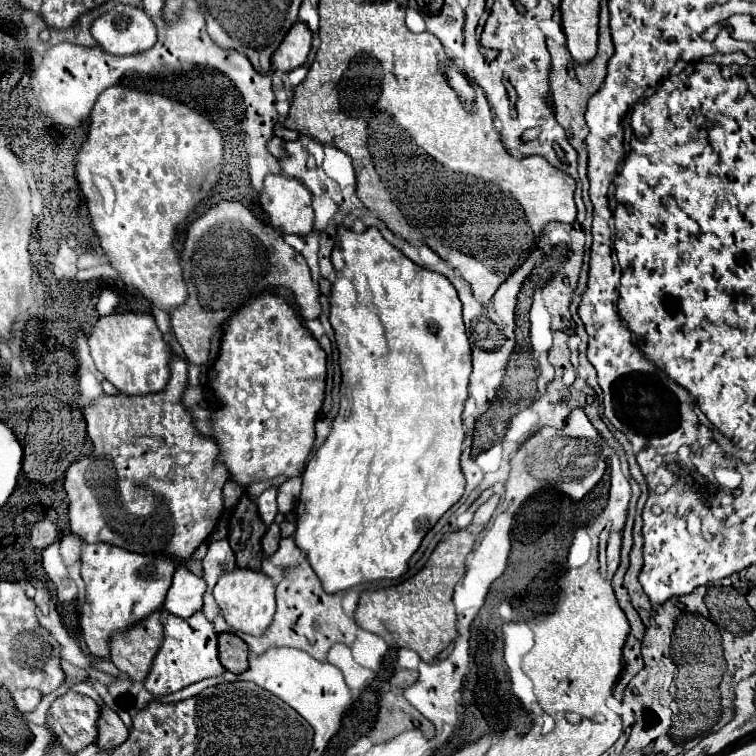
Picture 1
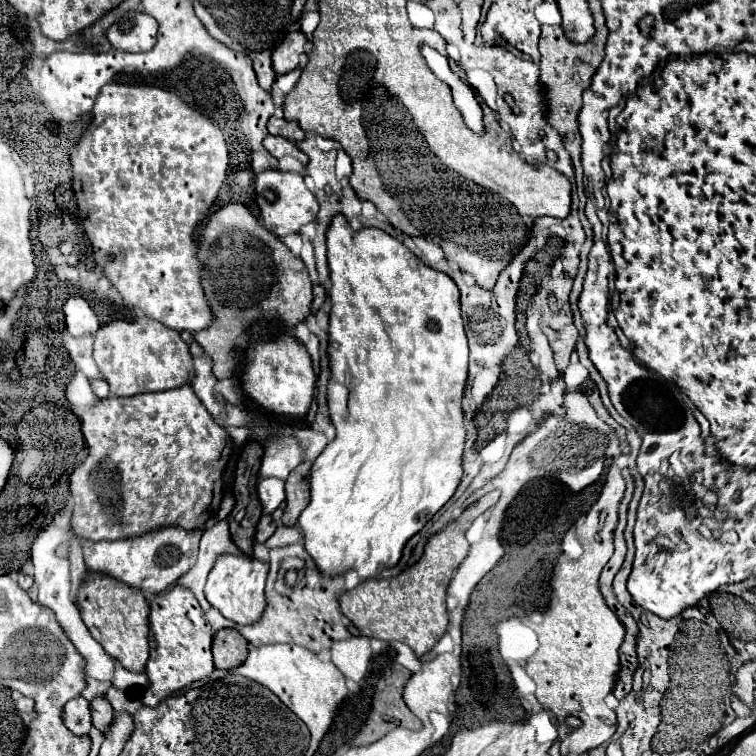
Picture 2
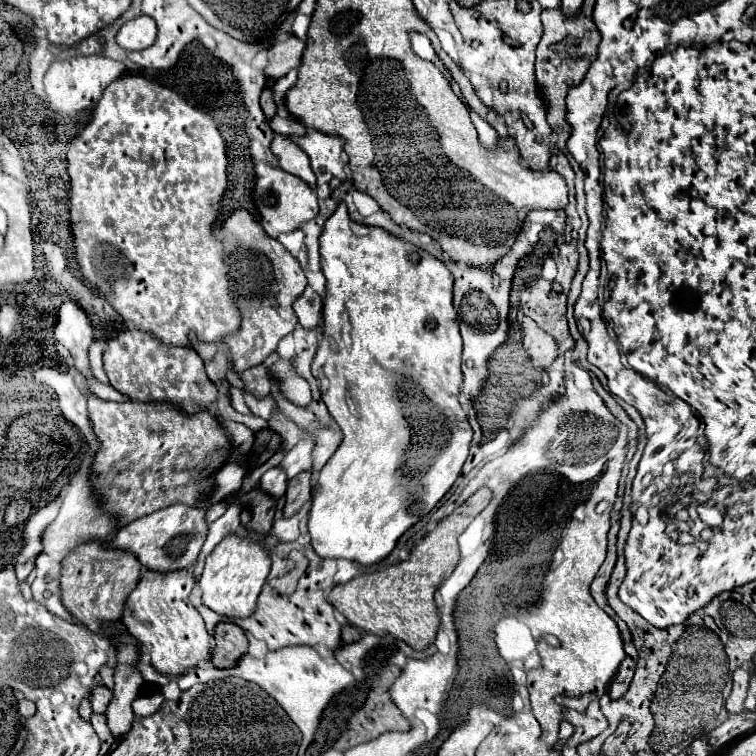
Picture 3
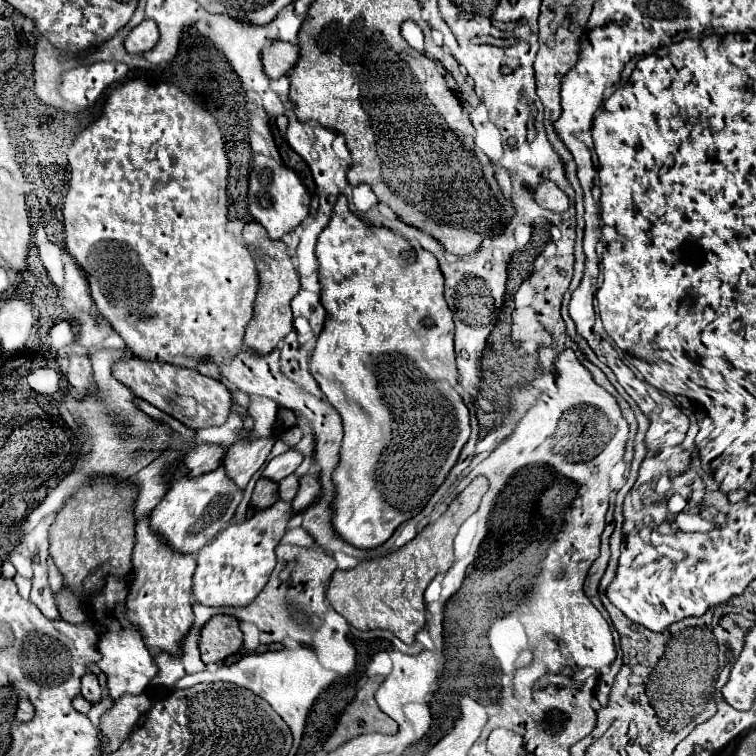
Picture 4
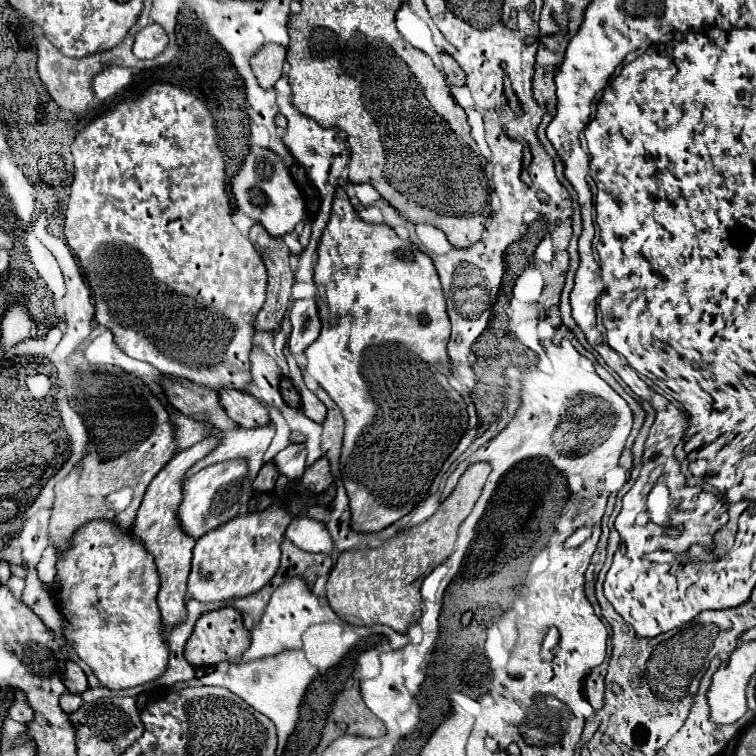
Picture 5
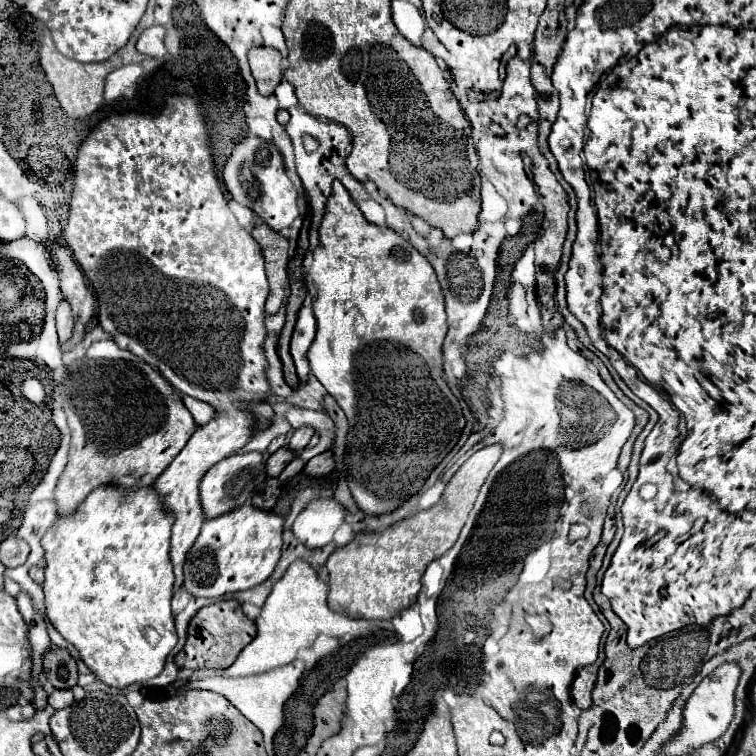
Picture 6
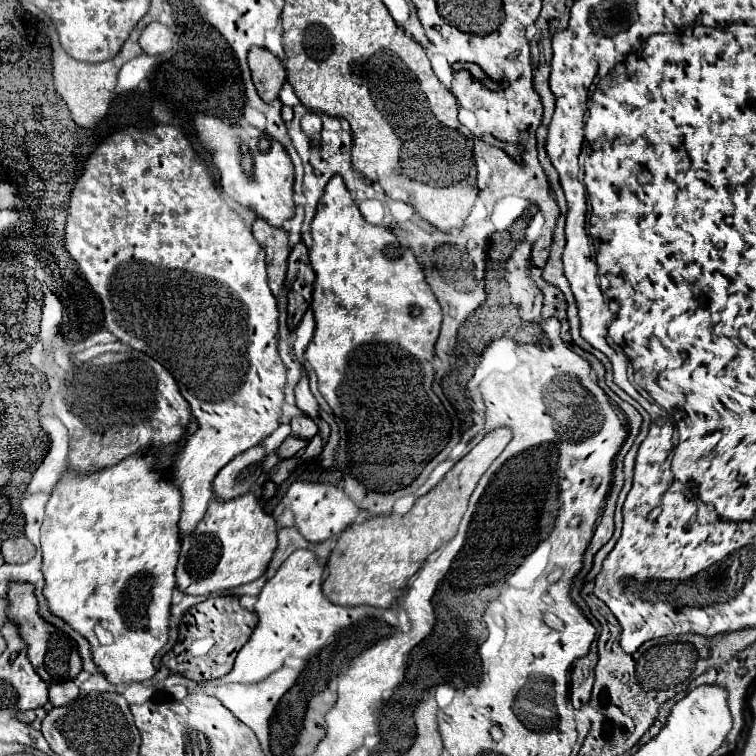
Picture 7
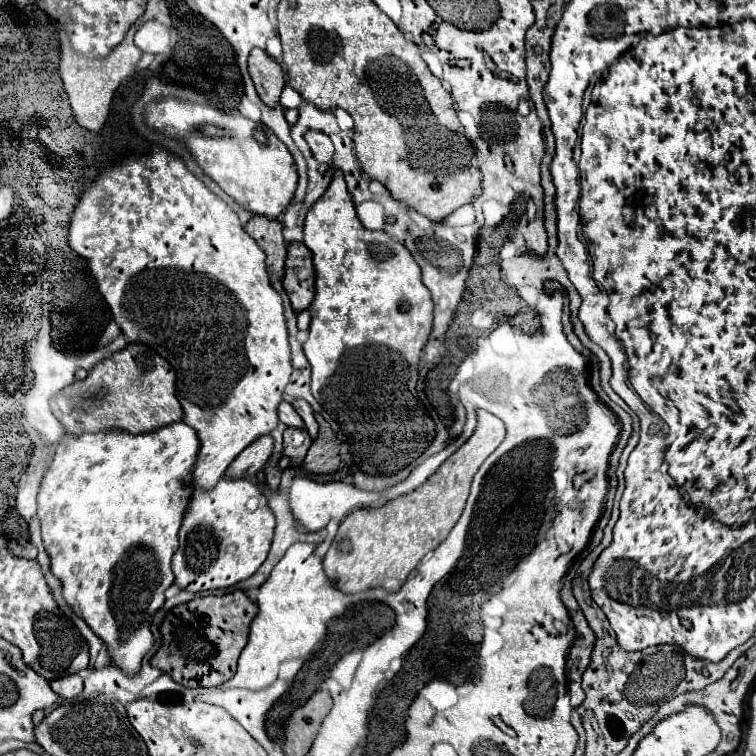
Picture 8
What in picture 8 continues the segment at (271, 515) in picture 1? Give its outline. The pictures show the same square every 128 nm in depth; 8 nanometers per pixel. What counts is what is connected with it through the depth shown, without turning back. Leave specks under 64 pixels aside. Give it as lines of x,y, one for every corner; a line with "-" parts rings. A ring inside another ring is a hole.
282,402
280,408
278,408
278,414
280,414
280,420
282,420
286,426
290,426
290,428
304,428
302,418
300,418
298,412
292,408
292,404

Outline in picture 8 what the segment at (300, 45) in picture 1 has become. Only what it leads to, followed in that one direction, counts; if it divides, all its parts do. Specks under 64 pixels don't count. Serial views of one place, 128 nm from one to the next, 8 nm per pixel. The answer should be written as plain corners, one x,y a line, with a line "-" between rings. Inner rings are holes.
252,50
248,58
248,72
254,80
256,92
260,100
274,108
280,100
282,88
284,88
284,70
282,66
264,50

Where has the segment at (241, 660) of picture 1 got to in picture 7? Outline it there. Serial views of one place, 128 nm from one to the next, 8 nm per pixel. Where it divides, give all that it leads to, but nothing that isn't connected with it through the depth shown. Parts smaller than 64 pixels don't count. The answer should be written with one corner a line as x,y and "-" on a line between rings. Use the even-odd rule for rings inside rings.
238,596
208,598
192,606
184,614
178,642
168,654
164,654
162,662
172,672
178,672
196,682
220,678
232,670
238,650
248,642
254,628
256,628
256,614
244,610
238,602

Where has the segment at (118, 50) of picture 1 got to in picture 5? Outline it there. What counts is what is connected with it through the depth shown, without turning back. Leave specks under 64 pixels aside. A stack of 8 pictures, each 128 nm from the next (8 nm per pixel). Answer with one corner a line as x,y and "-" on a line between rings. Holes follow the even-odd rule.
148,24
136,34
132,52
138,58
154,58
160,52
164,52
166,46
168,46
168,36
164,28
160,24

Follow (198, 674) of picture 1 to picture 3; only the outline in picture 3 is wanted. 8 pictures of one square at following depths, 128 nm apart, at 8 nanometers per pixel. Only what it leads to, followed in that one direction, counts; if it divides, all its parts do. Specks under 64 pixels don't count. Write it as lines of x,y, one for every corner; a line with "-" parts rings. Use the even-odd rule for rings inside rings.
190,570
178,572
144,572
136,590
130,594
124,610
124,626
134,638
138,638
150,652
152,666
166,676
182,676
194,670
200,662
210,660
210,636
204,628
204,620
190,604
190,592
194,588
194,576
-
152,694
152,696
146,696
146,698
136,698
132,708
134,708
136,716
150,716
162,706
162,702
164,702
162,694

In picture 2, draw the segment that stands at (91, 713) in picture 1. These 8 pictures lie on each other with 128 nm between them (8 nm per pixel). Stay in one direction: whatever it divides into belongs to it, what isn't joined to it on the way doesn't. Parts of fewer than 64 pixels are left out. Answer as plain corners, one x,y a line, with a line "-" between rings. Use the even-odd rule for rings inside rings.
76,696
74,700
66,702
62,708
62,716
64,716
64,724
70,732
74,732
76,736
86,736
92,728
90,722
90,702
82,696

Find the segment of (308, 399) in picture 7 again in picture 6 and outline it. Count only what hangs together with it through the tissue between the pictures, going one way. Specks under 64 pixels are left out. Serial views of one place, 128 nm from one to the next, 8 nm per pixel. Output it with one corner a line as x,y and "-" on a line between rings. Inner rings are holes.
302,306
298,310
298,320
296,320
296,326
294,326
294,332
292,332
292,340
290,340
290,354
294,358
300,384
306,384
308,374
310,374
306,352
308,352
314,336
316,336
314,312
312,312
310,306

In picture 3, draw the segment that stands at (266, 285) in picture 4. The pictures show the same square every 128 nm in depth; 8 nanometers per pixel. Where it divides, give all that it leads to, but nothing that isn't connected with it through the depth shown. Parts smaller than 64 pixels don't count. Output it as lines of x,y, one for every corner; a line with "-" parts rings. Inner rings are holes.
234,210
222,222
222,244
230,258
232,296
242,312
238,332
226,336
224,344
230,350
234,370
242,372
262,364
276,352
278,342
294,330
298,318
294,316
292,304
304,292
306,276
298,260
278,240
266,236
264,228
246,210

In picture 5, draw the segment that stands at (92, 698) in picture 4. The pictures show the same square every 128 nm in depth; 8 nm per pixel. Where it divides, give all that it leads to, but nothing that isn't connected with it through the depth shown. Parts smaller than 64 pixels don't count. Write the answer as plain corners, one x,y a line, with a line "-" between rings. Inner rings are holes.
76,662
66,664
66,672
64,672
62,680
64,680
64,684
68,686
68,690
72,694
82,694
82,692
88,690
88,678
86,678
84,670

